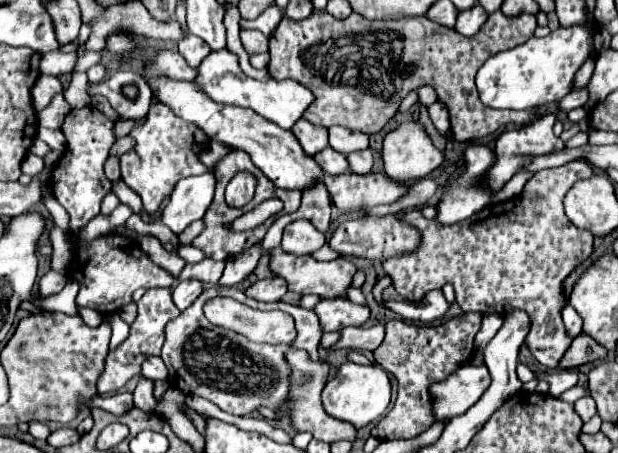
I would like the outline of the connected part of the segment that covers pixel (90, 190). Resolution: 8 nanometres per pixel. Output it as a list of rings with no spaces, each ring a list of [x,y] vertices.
[[[83,107],[83,109],[71,109],[65,117],[65,123],[61,127],[67,145],[65,151],[57,163],[57,167],[51,173],[51,189],[57,197],[57,201],[69,211],[71,215],[71,229],[77,231],[83,227],[91,217],[100,213],[103,197],[111,191],[111,181],[103,173],[103,163],[109,157],[109,149],[115,143],[113,137],[113,121],[107,119],[99,109],[95,107]]]

